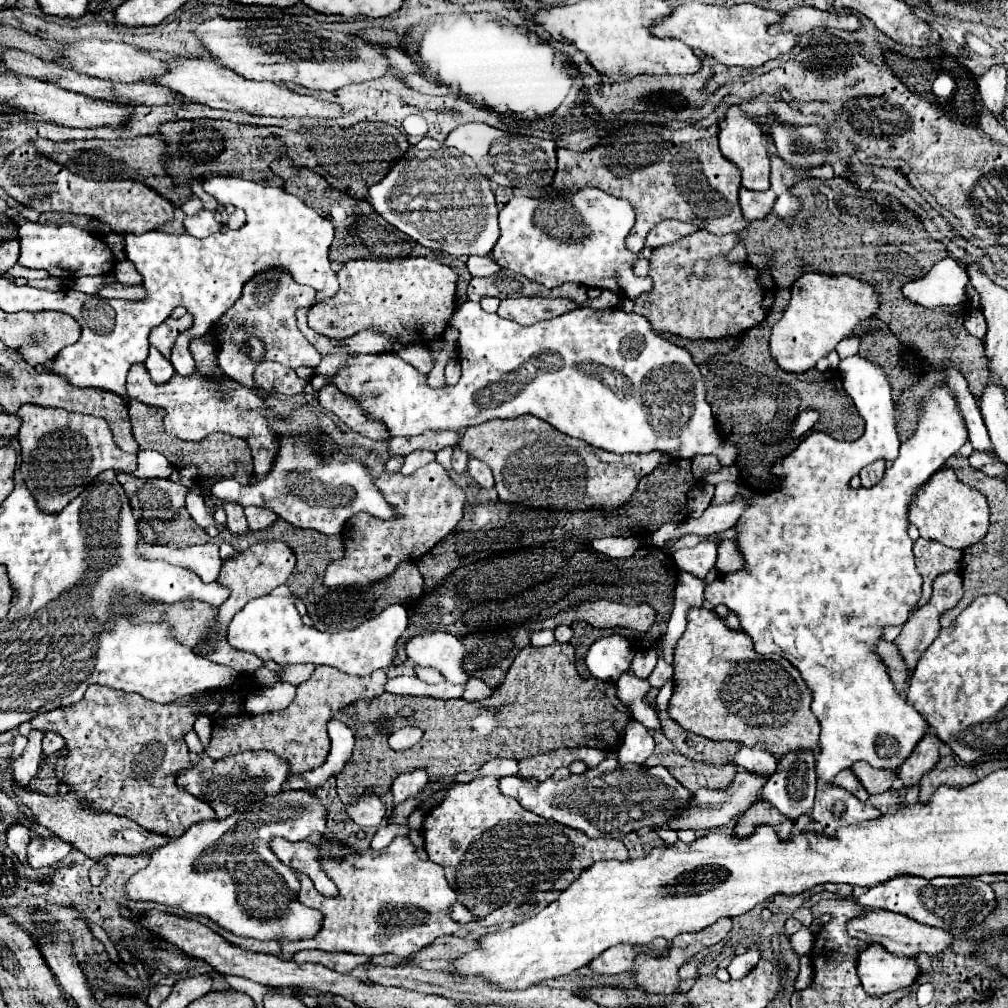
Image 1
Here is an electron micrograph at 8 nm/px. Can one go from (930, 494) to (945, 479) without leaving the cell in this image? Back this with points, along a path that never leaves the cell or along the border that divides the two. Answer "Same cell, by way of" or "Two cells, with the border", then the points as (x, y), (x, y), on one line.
Same cell, by way of (937, 487)

